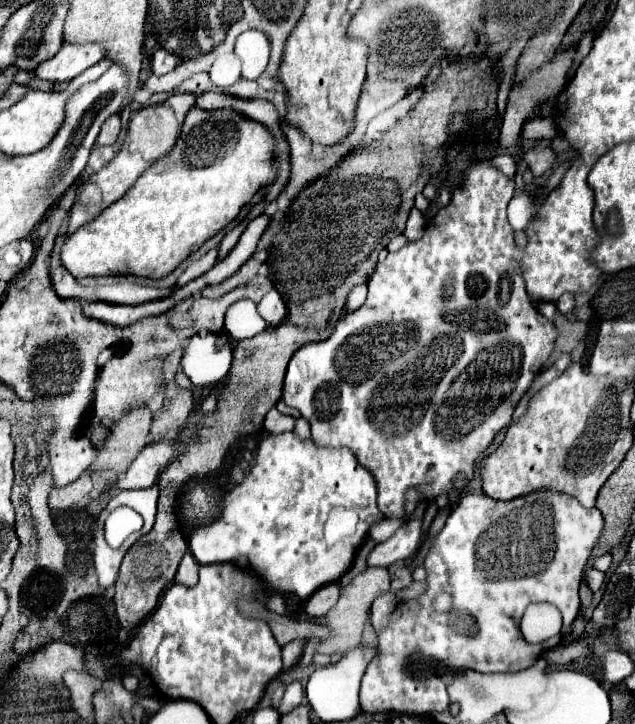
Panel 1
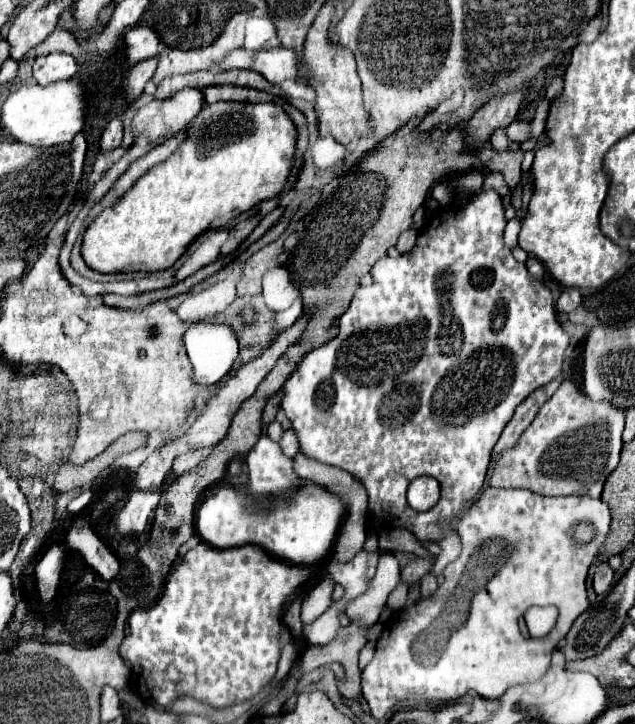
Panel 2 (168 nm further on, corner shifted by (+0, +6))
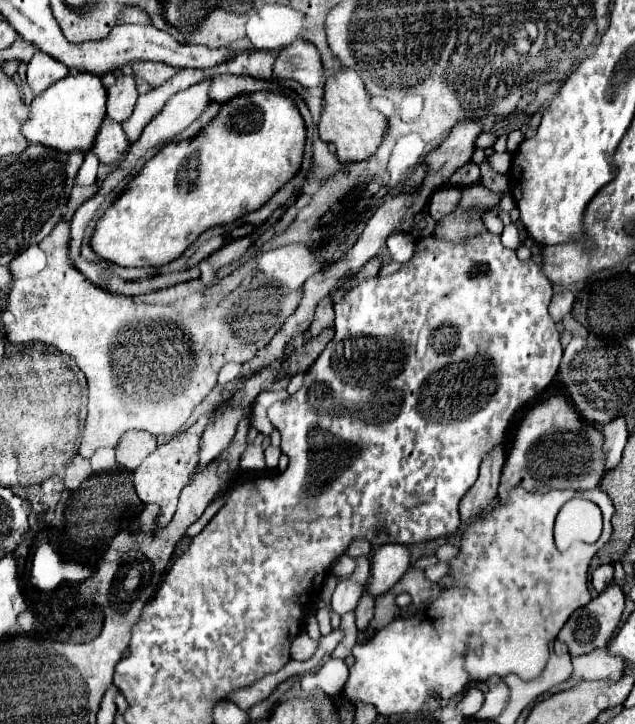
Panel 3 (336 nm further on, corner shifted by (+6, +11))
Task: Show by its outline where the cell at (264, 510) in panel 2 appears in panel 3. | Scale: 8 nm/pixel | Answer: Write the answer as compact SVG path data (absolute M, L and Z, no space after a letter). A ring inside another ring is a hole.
M259 439L255 441L255 445L245 449L245 453L240 459L240 467L245 471L261 471L261 469L265 469L265 459L263 459L263 449L261 449Z

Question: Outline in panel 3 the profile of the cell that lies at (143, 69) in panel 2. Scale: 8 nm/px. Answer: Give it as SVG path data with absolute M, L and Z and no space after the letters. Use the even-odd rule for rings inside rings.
M123 75L117 79L117 83L107 91L107 117L111 117L117 123L123 123L133 113L135 101L139 97L133 75Z

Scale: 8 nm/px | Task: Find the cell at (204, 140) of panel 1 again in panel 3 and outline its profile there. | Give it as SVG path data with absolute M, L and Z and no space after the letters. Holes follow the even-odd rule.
M255 91L233 97L233 101L227 101L219 115L195 137L167 143L143 165L127 191L97 221L91 239L93 251L121 267L161 267L179 259L203 231L233 223L241 215L263 207L287 181L291 181L301 169L305 139L305 121L287 95Z

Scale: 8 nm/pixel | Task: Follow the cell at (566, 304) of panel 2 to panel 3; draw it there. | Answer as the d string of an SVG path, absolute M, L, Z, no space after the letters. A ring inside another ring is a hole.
M559 291L553 295L551 299L551 305L549 305L549 315L553 317L553 321L561 321L569 311L571 311L571 305L573 305L573 293L571 291Z

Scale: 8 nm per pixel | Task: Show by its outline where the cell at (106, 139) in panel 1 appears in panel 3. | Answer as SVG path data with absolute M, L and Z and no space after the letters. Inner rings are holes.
M105 117L101 131L97 135L97 141L93 145L93 153L99 157L101 163L109 165L109 163L121 161L121 157L125 155L127 149L129 149L129 141L127 141L127 135L123 133L121 125L111 121L109 117Z

